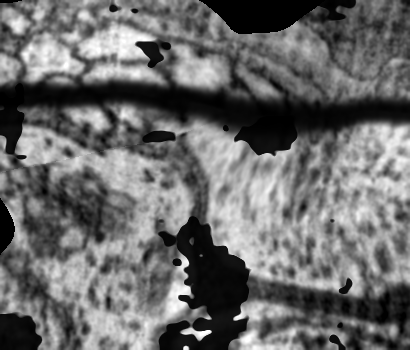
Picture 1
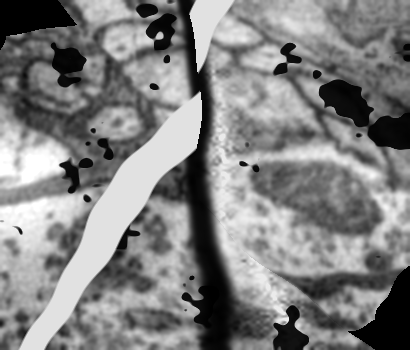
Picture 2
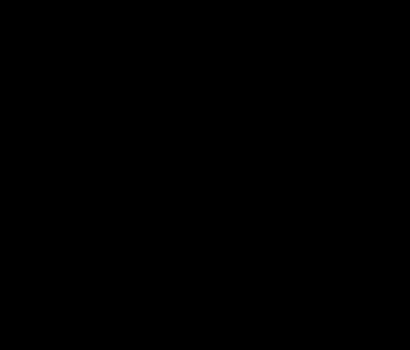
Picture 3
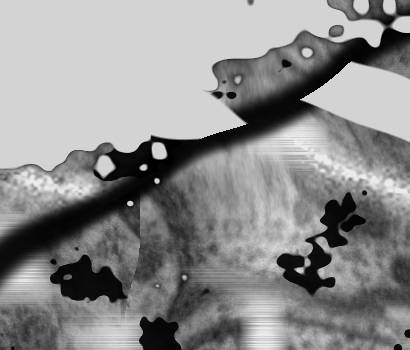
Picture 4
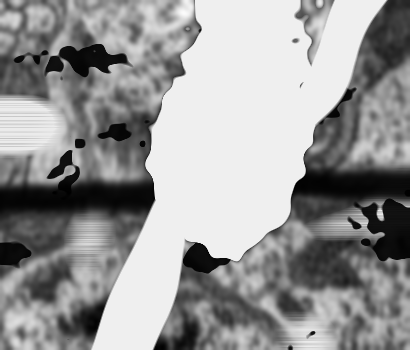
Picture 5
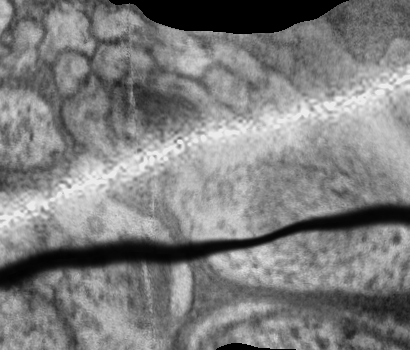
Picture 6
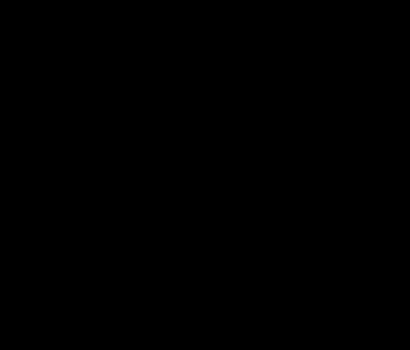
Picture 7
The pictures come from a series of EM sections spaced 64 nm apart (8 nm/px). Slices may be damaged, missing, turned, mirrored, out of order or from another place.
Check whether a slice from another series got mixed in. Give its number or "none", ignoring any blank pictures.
5

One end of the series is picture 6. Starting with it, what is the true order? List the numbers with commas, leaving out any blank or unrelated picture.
6, 1, 4, 2

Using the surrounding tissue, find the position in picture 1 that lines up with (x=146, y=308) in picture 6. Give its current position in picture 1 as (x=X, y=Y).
(x=140, y=310)

